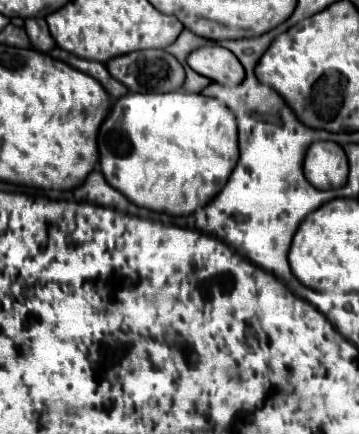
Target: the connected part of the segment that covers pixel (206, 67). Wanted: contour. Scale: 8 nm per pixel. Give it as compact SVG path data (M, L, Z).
M219 44L201 46L187 56L187 64L201 76L207 76L213 82L233 86L239 84L245 76L239 60L227 48Z

